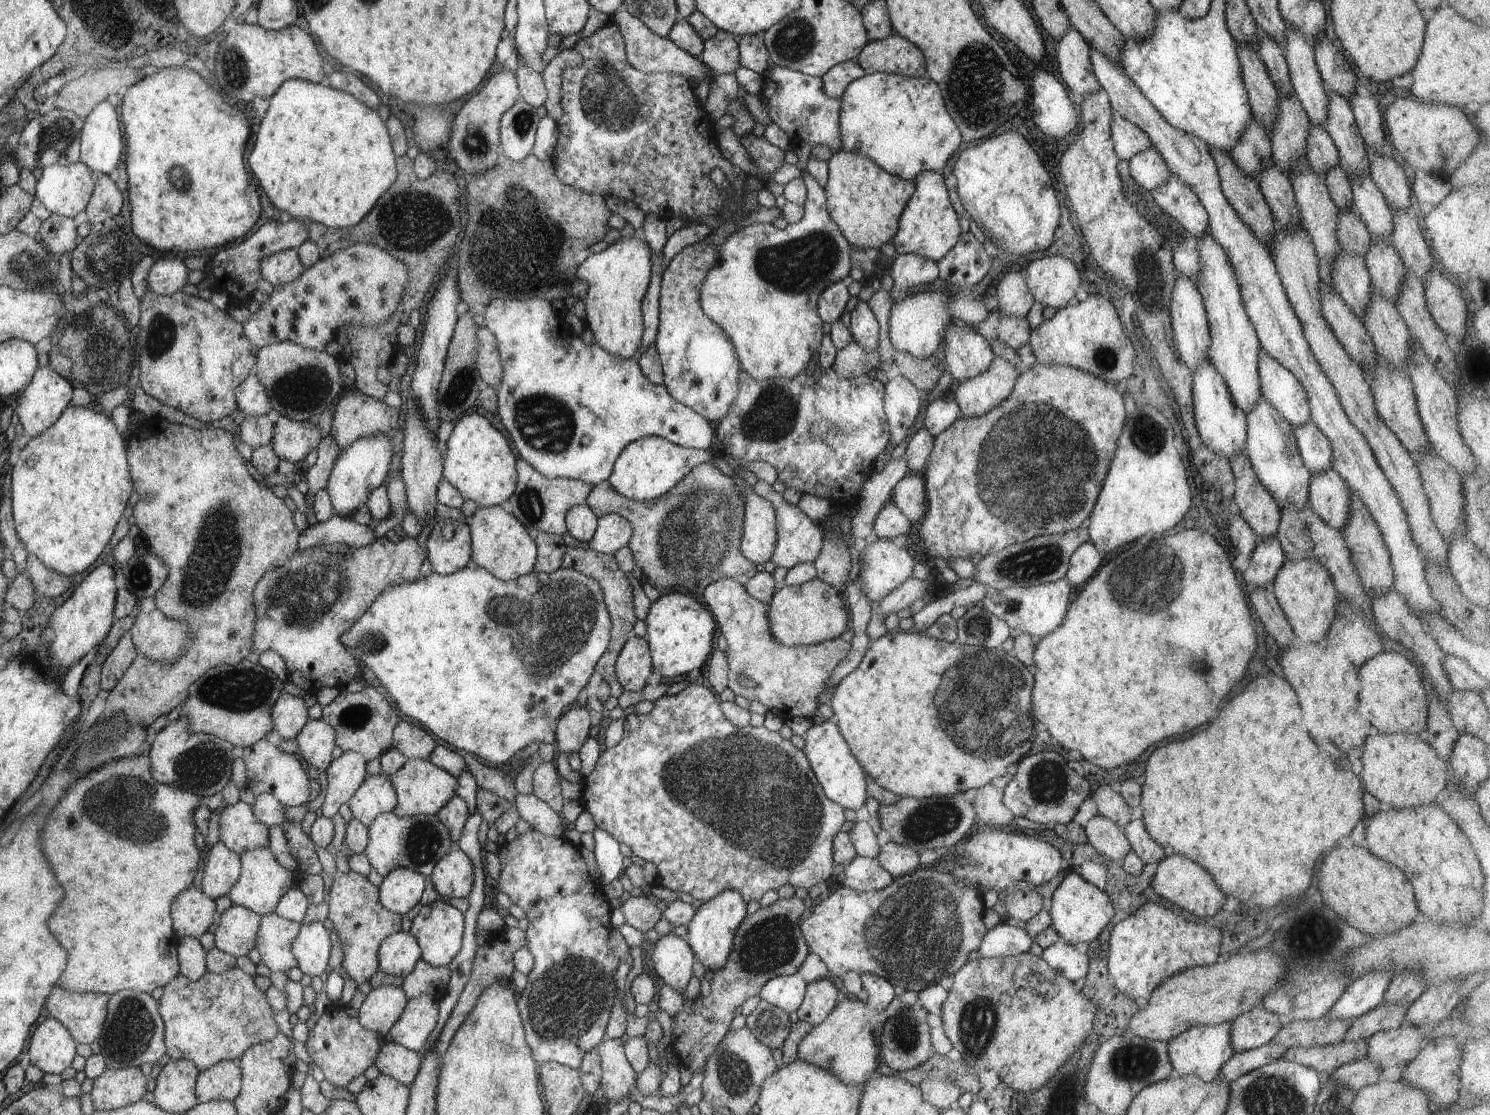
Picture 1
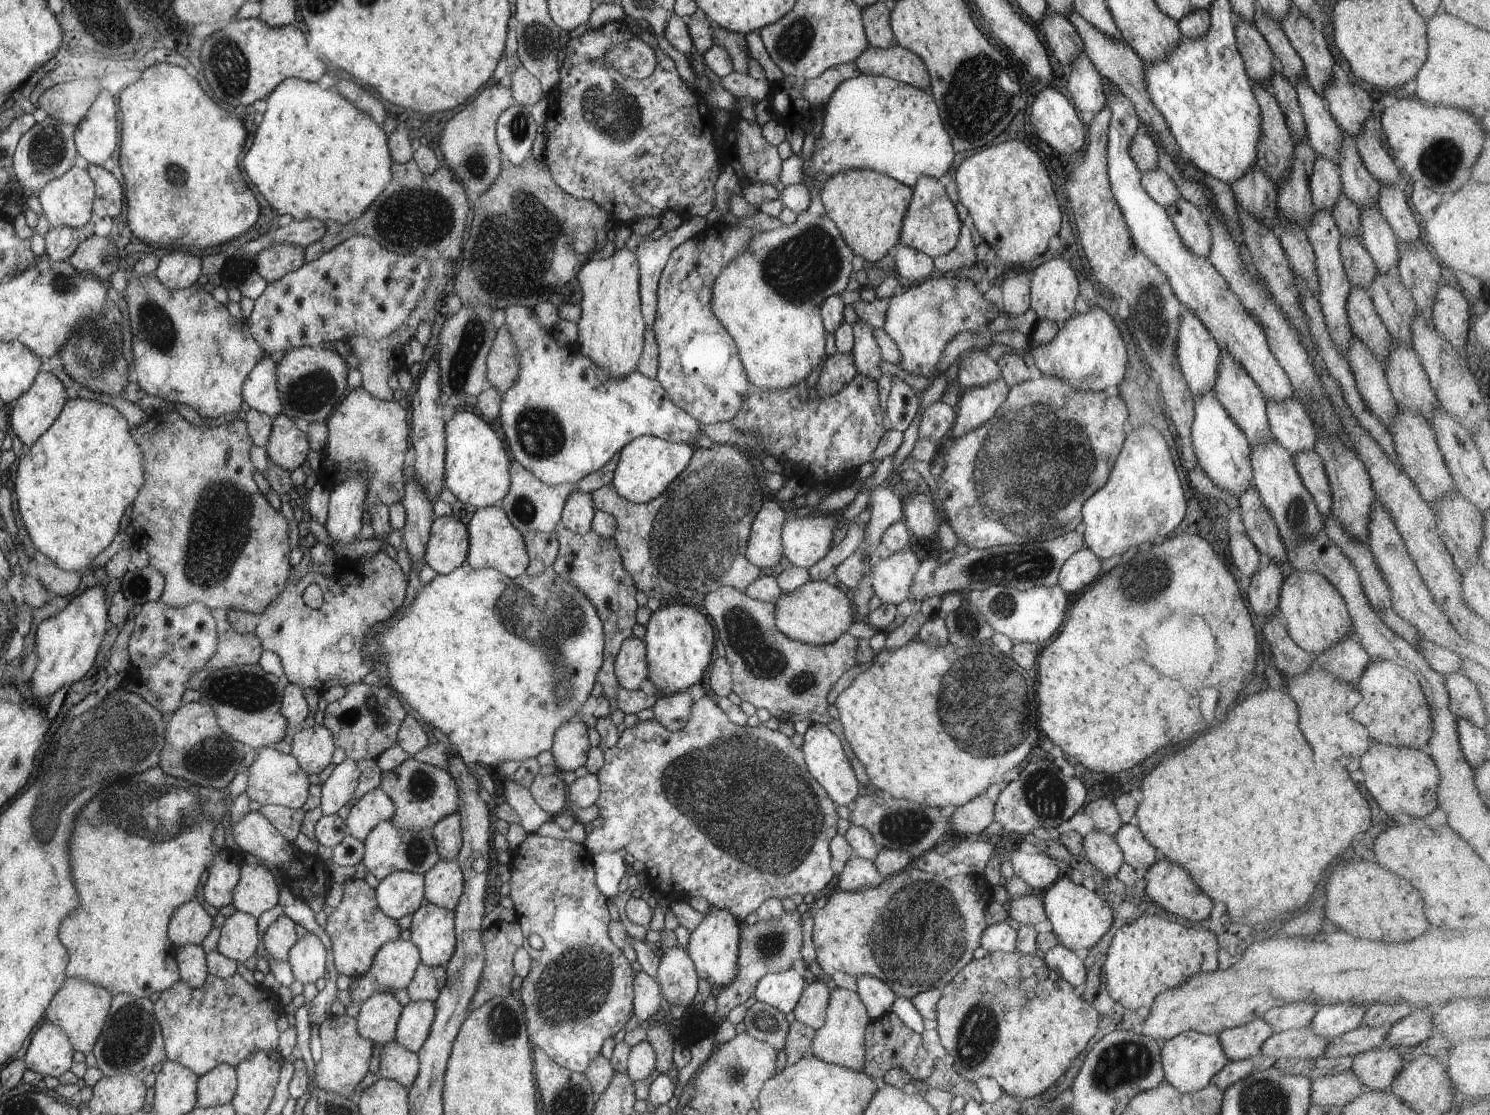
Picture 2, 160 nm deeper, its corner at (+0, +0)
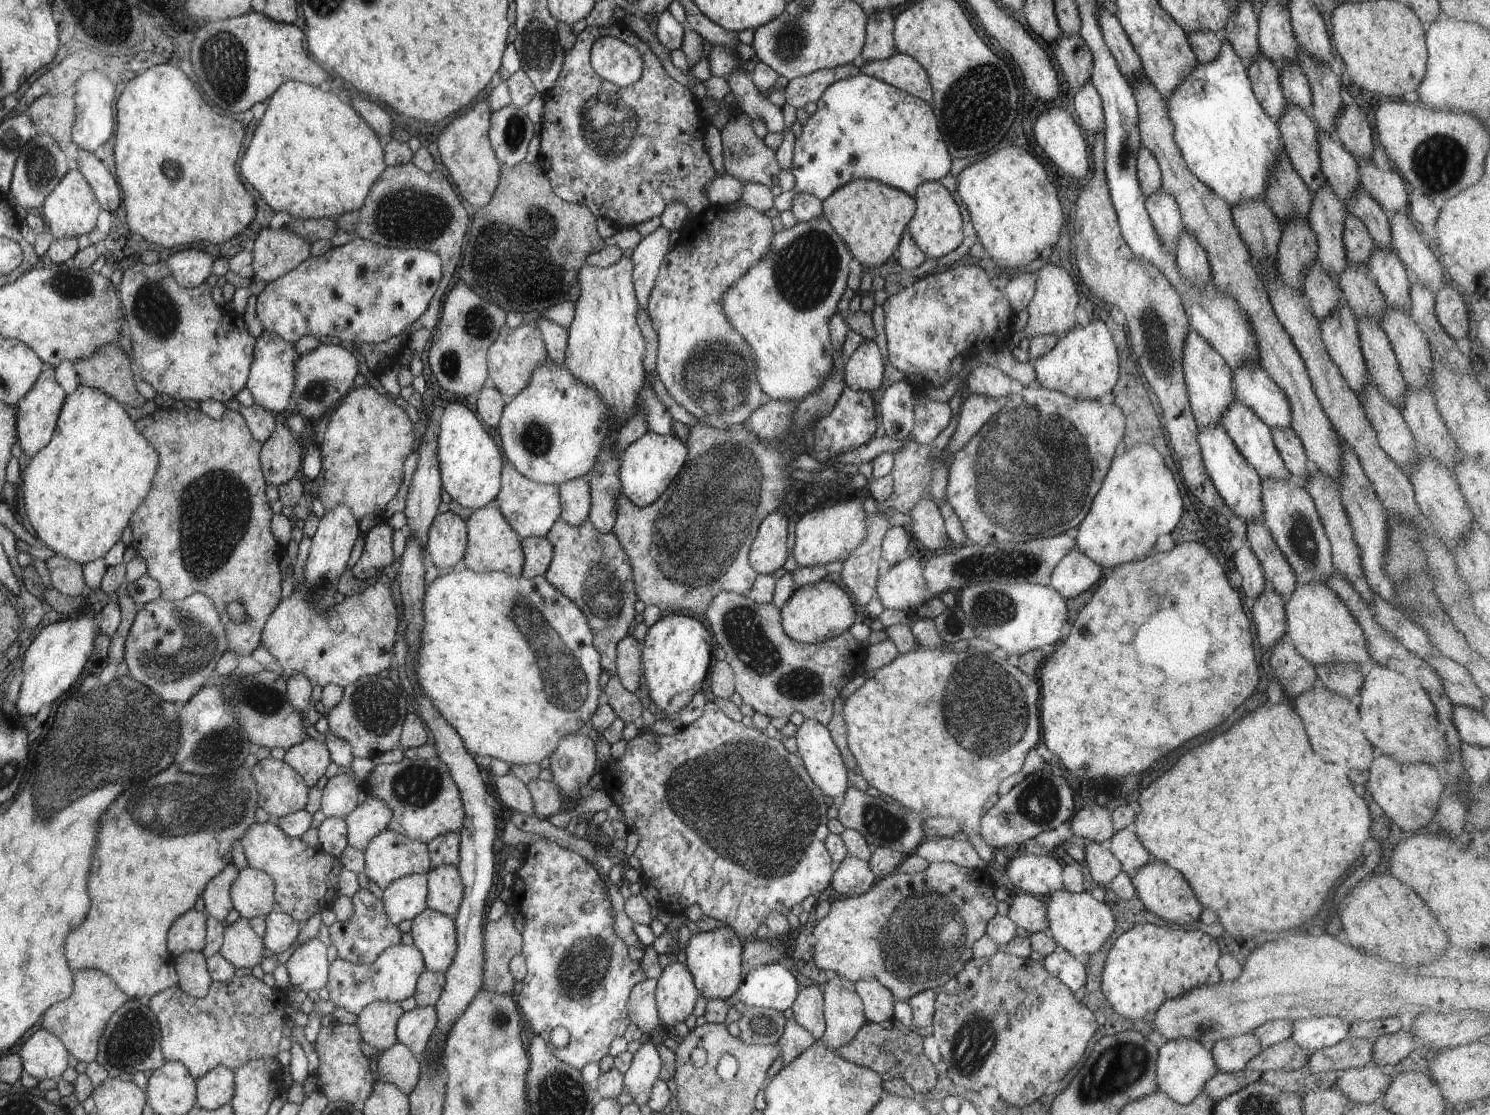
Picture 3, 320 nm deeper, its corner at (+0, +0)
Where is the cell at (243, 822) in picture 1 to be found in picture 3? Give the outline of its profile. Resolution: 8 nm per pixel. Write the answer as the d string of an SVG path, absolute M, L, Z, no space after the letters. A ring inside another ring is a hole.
M273 819L266 823L254 823L240 841L248 867L269 873L276 881L278 912L304 924L316 912L332 908L328 902L339 894L338 876L343 868L339 858L334 858L329 852L322 851L320 854L320 850L302 841L301 837L289 837Z

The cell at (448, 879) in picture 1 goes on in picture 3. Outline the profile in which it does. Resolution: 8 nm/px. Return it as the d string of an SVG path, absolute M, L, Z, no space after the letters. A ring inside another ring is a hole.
M440 865L428 872L429 908L455 918L465 898L460 870L454 865Z

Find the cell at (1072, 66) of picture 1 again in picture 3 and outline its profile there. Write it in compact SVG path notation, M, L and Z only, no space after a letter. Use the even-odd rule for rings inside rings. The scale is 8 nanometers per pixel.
M1089 80L1082 88L1074 92L1074 112L1084 127L1095 136L1105 130L1105 116L1100 95Z

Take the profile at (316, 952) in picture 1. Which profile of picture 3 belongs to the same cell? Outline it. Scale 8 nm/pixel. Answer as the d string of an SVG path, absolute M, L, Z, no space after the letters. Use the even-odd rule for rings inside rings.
M314 938L296 948L286 963L291 989L304 992L319 991L328 978L328 958L326 944Z

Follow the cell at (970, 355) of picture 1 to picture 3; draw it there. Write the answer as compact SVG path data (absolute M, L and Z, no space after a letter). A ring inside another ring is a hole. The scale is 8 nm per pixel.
M978 365L971 370L965 384L972 393L1002 401L1010 394L1011 380L997 368Z

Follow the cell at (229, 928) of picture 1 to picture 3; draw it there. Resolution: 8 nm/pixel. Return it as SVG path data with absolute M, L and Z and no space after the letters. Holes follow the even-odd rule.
M240 917L224 931L224 940L219 953L235 968L257 967L264 954L263 937L258 936L248 919Z

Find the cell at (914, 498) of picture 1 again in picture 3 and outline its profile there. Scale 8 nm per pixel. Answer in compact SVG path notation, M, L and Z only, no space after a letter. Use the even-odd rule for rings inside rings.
M922 499L909 512L912 522L912 530L916 538L924 544L928 550L942 550L948 546L950 538L944 528L944 520L940 515L938 505L932 499Z

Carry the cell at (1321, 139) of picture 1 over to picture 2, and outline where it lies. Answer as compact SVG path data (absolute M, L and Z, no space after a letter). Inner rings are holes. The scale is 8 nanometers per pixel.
M1315 156L1309 179L1309 188L1315 210L1330 210L1336 206L1338 196L1342 194L1342 182L1339 166L1326 156Z

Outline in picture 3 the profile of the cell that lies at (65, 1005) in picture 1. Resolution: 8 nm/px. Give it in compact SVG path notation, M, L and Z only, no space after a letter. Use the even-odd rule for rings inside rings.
M98 969L77 970L74 980L76 990L68 999L53 1004L42 1016L40 1026L48 1032L56 1033L76 1060L90 1063L96 1060L98 1043L108 1020L130 998L105 972Z

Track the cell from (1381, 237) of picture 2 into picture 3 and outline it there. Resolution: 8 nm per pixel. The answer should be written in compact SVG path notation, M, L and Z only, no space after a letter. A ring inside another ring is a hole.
M1394 248L1376 249L1367 262L1369 275L1382 291L1388 307L1406 309L1410 313L1411 275Z

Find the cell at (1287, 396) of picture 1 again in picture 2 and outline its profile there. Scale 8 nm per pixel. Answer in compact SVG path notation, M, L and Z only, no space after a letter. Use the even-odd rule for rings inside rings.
M1115 85L1110 96L1107 96L1107 104L1110 104L1112 112L1108 132L1108 179L1114 199L1126 218L1134 246L1140 252L1144 252L1150 260L1154 260L1154 264L1158 264L1158 268L1166 274L1170 287L1182 307L1200 316L1202 324L1218 342L1220 350L1228 352L1230 356L1234 356L1236 362L1242 364L1242 368L1252 376L1252 380L1262 390L1266 402L1272 400L1280 404L1288 398L1295 398L1292 382L1270 351L1262 328L1250 316L1250 312L1246 312L1238 296L1230 290L1226 280L1214 268L1212 262L1208 258L1196 256L1194 252L1190 252L1190 248L1186 248L1166 208L1152 200L1144 191L1142 173L1128 152L1134 134L1142 129L1134 106Z

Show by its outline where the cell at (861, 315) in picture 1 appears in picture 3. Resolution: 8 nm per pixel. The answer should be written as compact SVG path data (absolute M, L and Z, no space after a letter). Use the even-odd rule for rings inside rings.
M866 339L852 356L844 361L845 386L855 391L872 393L879 390L884 380L884 357L875 341Z

